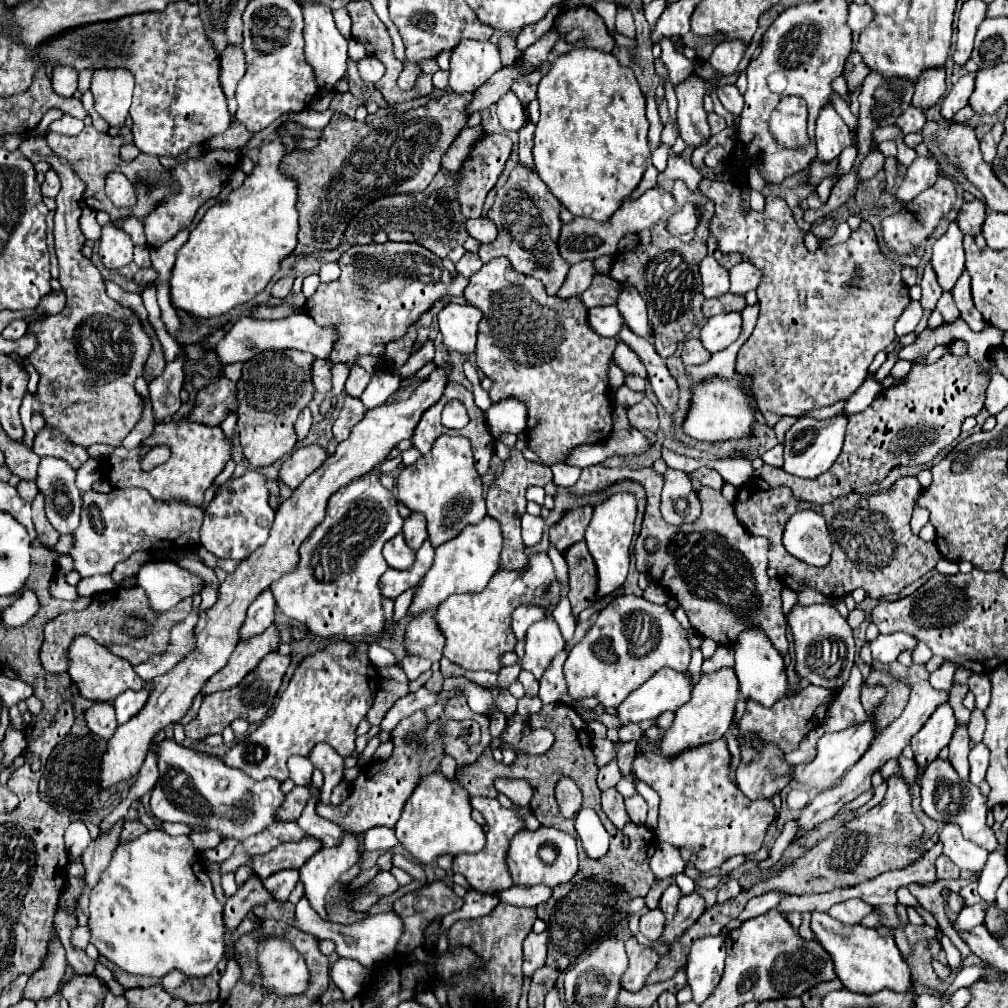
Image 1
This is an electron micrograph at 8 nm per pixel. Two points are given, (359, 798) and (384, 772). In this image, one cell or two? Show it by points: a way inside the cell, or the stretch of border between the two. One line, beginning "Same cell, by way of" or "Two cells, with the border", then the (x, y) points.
Same cell, by way of (369, 794)

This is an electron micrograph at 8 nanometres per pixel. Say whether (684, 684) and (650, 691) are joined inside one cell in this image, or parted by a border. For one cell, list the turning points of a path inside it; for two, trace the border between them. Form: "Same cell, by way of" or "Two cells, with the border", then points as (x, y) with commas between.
Same cell, by way of (655, 688)

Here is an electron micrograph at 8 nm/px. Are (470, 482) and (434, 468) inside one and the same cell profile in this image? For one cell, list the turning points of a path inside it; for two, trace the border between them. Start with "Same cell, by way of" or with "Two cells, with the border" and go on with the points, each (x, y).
Same cell, by way of (451, 472)

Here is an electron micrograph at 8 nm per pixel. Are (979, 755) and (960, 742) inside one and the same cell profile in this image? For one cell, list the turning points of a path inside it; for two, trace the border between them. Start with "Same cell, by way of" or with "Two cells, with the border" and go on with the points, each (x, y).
Two cells, with the border (969, 781), (970, 764), (968, 756), (971, 751), (972, 745)

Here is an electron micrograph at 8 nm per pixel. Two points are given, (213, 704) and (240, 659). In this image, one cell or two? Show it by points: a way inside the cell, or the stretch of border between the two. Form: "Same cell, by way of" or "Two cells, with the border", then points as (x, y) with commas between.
Two cells, with the border (203, 696), (237, 687), (240, 681), (250, 671), (253, 671), (270, 651), (277, 650)

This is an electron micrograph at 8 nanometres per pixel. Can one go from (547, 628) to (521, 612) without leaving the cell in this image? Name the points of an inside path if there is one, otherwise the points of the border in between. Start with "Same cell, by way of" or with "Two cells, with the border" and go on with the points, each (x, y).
Two cells, with the border (523, 641), (526, 638), (526, 631), (534, 623), (537, 623), (540, 619), (543, 619), (547, 615)

